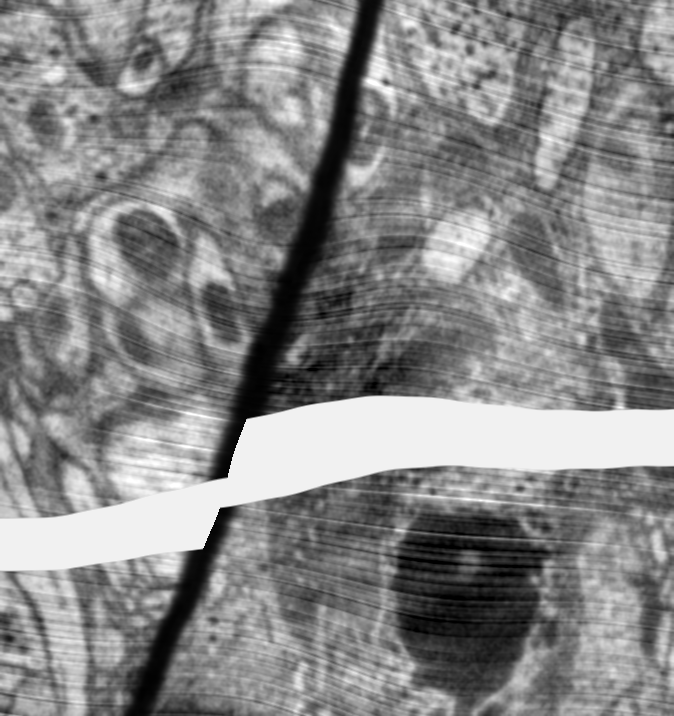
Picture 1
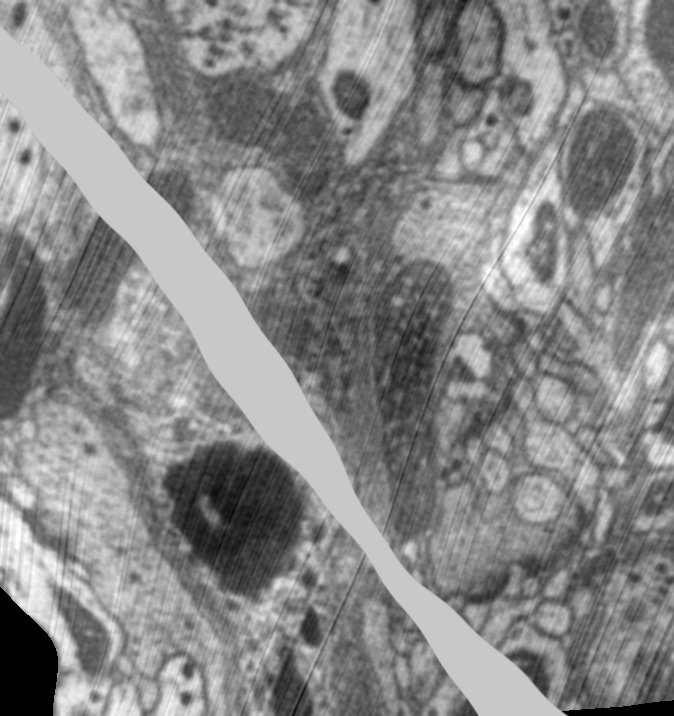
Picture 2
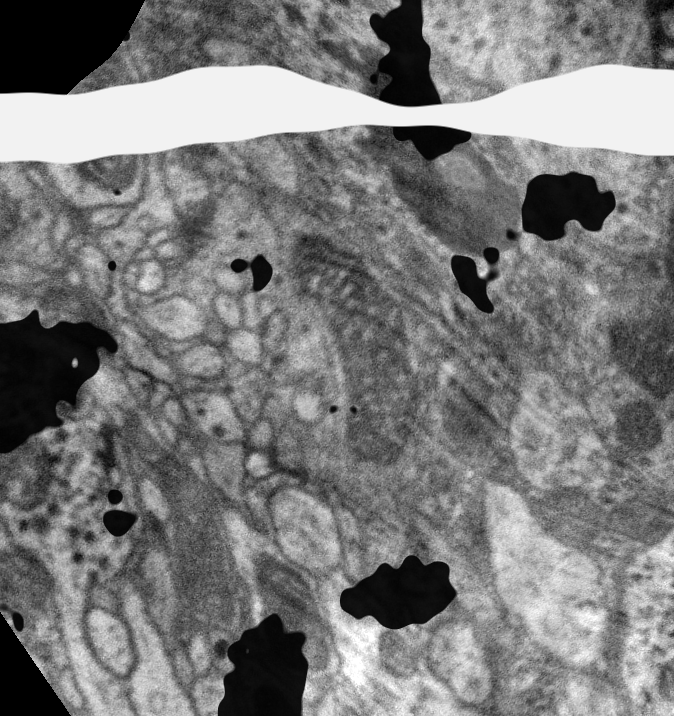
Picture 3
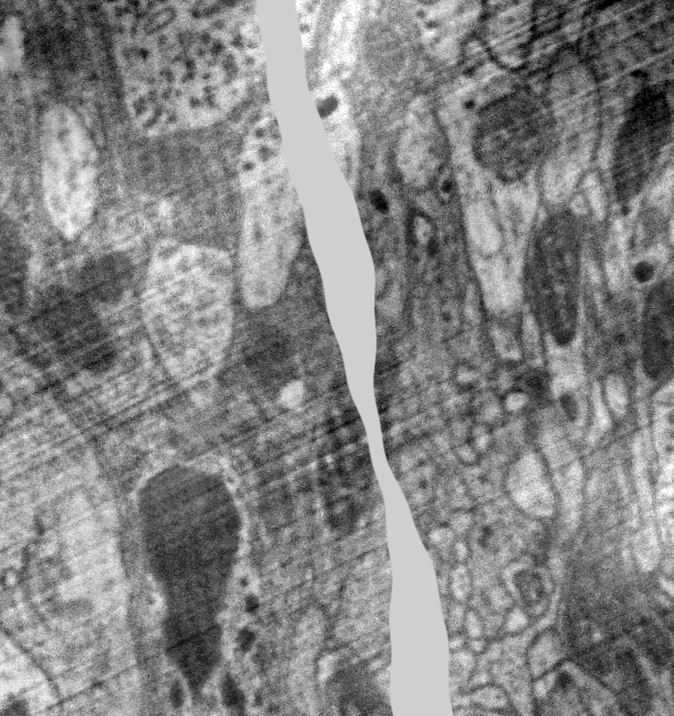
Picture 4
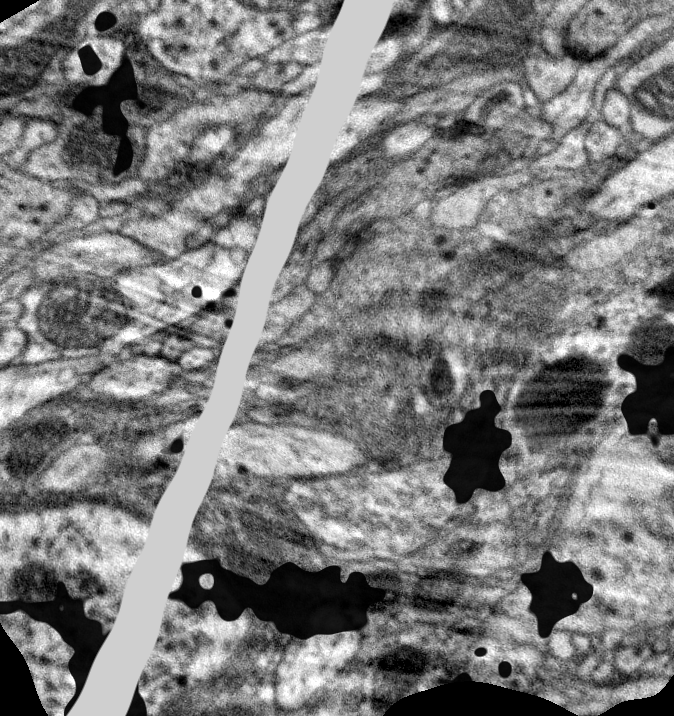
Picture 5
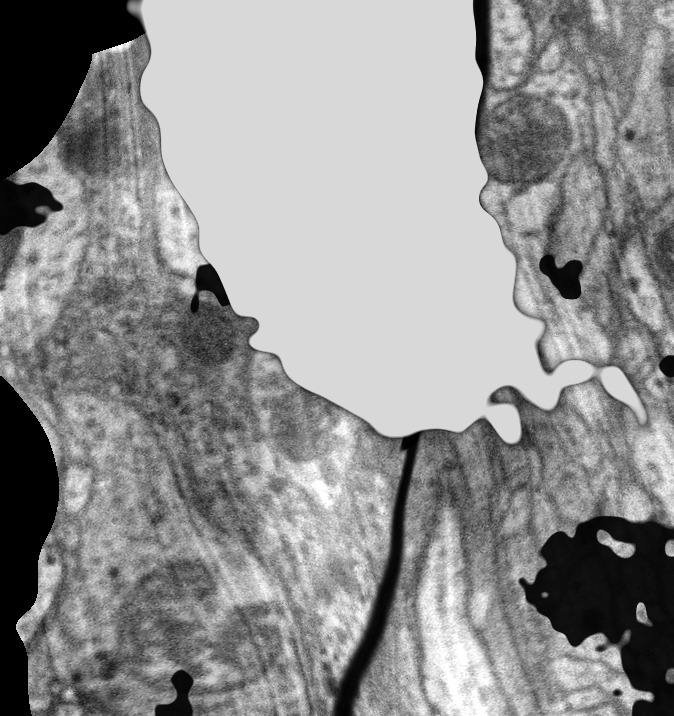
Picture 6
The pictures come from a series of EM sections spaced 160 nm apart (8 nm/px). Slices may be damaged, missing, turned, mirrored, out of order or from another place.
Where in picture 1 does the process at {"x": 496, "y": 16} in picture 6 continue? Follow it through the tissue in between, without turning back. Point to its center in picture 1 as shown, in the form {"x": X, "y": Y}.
{"x": 172, "y": 6}

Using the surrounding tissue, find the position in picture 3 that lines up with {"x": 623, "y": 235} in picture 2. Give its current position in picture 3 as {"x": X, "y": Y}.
{"x": 246, "y": 587}

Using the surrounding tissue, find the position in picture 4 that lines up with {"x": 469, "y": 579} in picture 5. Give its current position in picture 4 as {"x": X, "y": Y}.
{"x": 79, "y": 367}

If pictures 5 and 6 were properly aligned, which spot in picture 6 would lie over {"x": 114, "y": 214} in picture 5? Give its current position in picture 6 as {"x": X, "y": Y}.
{"x": 626, "y": 216}

